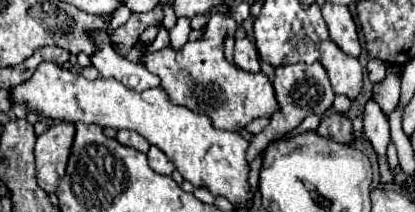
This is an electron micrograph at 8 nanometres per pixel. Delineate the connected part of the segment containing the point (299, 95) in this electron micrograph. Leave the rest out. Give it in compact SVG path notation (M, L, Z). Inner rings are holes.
M313 62L309 64L287 64L287 66L277 66L275 68L275 80L273 80L273 88L275 88L275 96L279 102L279 110L273 112L273 116L269 118L269 126L265 128L265 132L255 134L249 140L249 164L257 158L257 154L261 152L261 148L265 146L265 142L273 136L273 134L287 134L293 128L297 128L305 116L309 114L325 114L335 98L335 92L329 84L327 72L321 66L321 62Z

